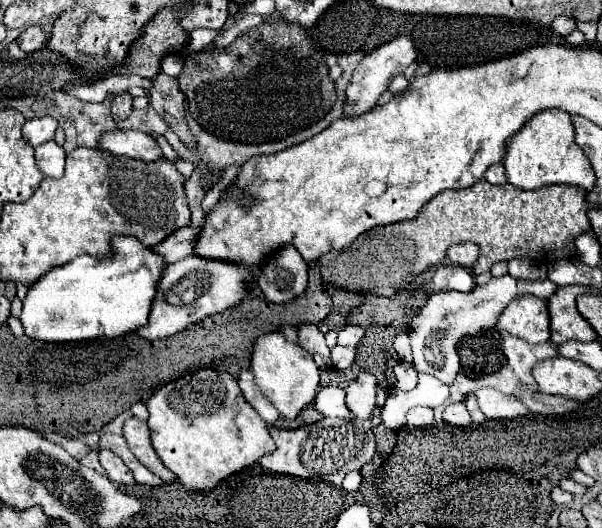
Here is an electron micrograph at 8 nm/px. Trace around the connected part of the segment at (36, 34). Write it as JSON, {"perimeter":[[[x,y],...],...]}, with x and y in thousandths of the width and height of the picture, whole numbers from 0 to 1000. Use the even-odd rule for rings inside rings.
{"perimeter":[[[51,47],[51,51],[45,51],[45,55],[32,66],[28,78],[32,78],[32,89],[35,89],[42,100],[55,100],[55,97],[61,97],[65,89],[78,85],[81,66],[75,63],[75,55],[71,55],[68,47]]]}

